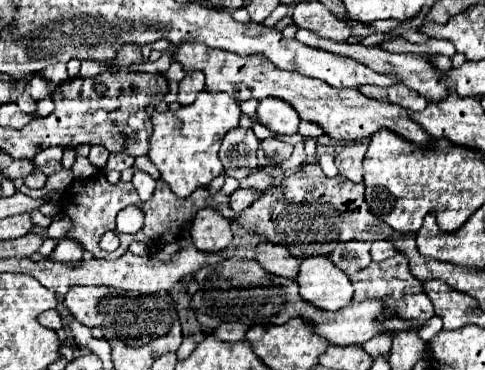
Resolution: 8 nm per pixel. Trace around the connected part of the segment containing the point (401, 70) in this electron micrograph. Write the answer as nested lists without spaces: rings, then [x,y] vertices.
[[[298,29],[296,33],[296,39],[304,45],[310,45],[310,47],[320,47],[320,49],[326,49],[326,51],[332,51],[332,53],[338,53],[338,55],[346,55],[350,59],[356,59],[364,65],[368,65],[370,69],[374,69],[376,73],[382,73],[382,75],[388,75],[388,77],[396,77],[398,79],[398,85],[404,85],[408,89],[414,89],[416,93],[424,95],[430,103],[436,103],[440,99],[444,99],[444,95],[448,95],[448,91],[438,83],[434,71],[430,67],[426,67],[426,59],[422,59],[420,55],[396,55],[396,53],[390,53],[382,47],[364,47],[360,43],[336,43],[336,41],[328,41],[328,39],[322,39],[322,37],[316,37],[312,31],[308,29]]]

